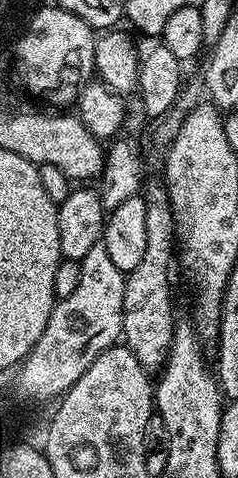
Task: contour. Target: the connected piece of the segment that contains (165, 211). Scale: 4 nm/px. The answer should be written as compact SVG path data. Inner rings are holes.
M146 184L143 196L147 207L147 251L143 251L139 267L125 278L121 332L124 344L133 352L135 359L139 359L145 370L154 371L166 364L175 332L173 285L169 282L169 264L175 261L175 222L169 190L164 184Z

